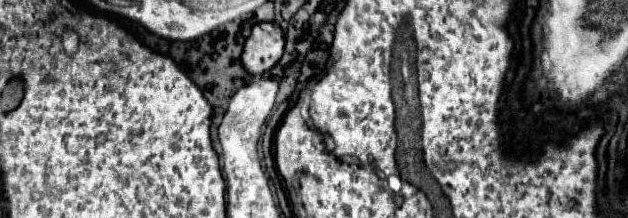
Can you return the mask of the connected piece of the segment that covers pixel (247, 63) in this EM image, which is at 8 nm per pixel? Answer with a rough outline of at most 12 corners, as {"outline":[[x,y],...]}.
{"outline":[[260,22],[242,64],[260,76],[284,54],[284,30]]}

